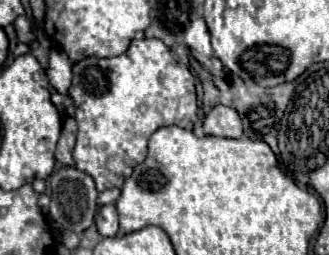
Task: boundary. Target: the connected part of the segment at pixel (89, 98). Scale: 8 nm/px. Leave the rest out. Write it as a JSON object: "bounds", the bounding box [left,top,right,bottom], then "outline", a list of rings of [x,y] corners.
{"bounds":[68,38,198,192],"outline":[[[158,38],[132,40],[130,48],[114,58],[84,58],[74,64],[72,74],[74,78],[68,94],[74,100],[74,118],[78,122],[76,148],[72,156],[76,168],[94,178],[98,192],[104,192],[108,188],[120,188],[124,184],[132,170],[146,158],[146,142],[152,132],[164,126],[180,126],[186,130],[192,130],[194,126],[198,112],[194,76],[188,68],[180,66],[174,60],[170,48],[164,46],[164,42]]]}

